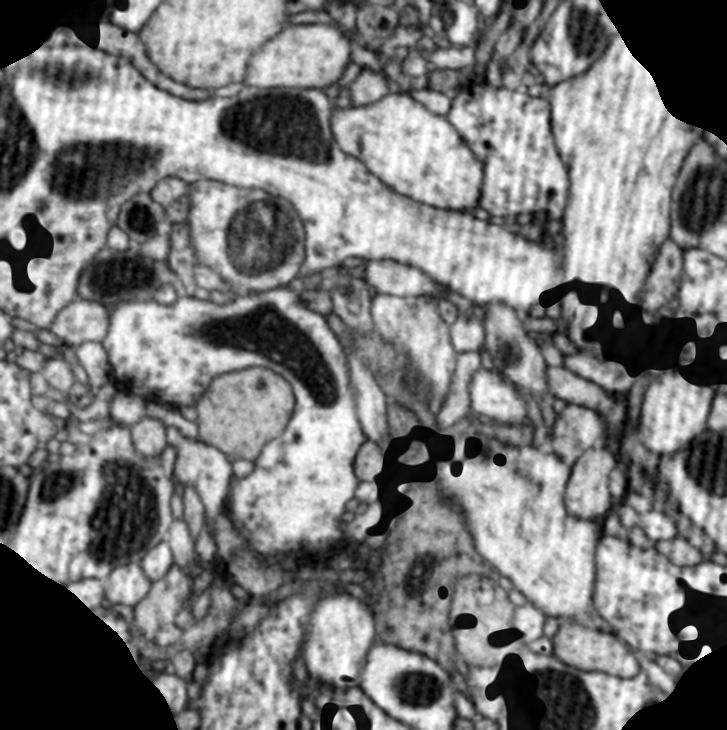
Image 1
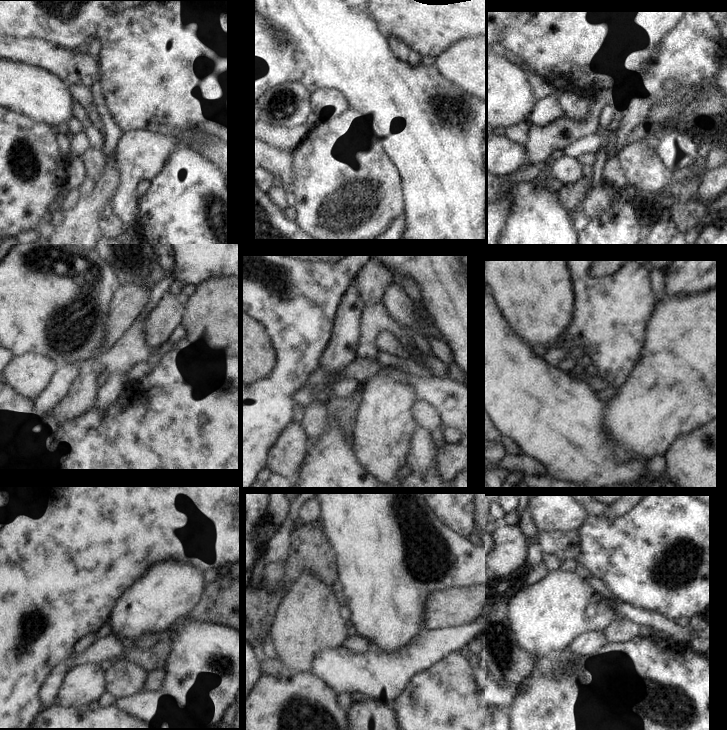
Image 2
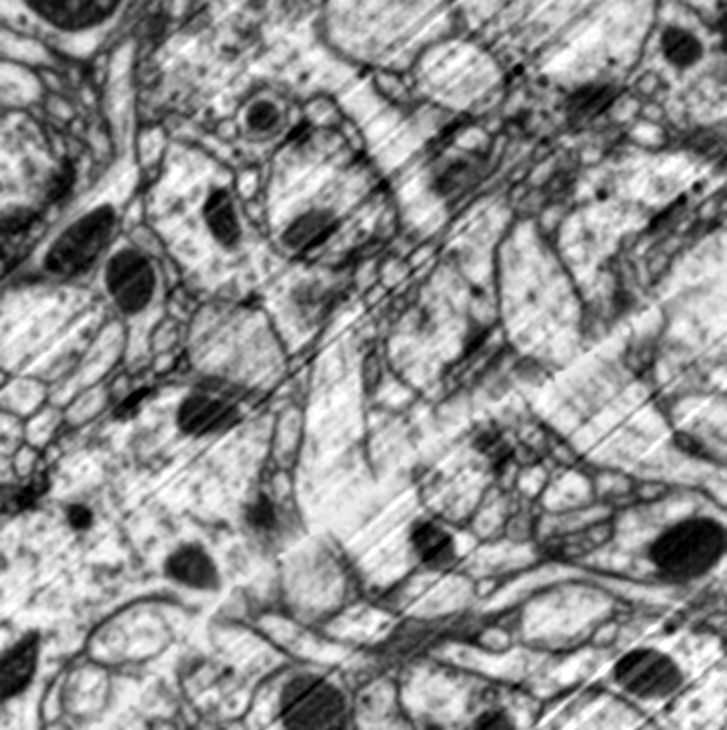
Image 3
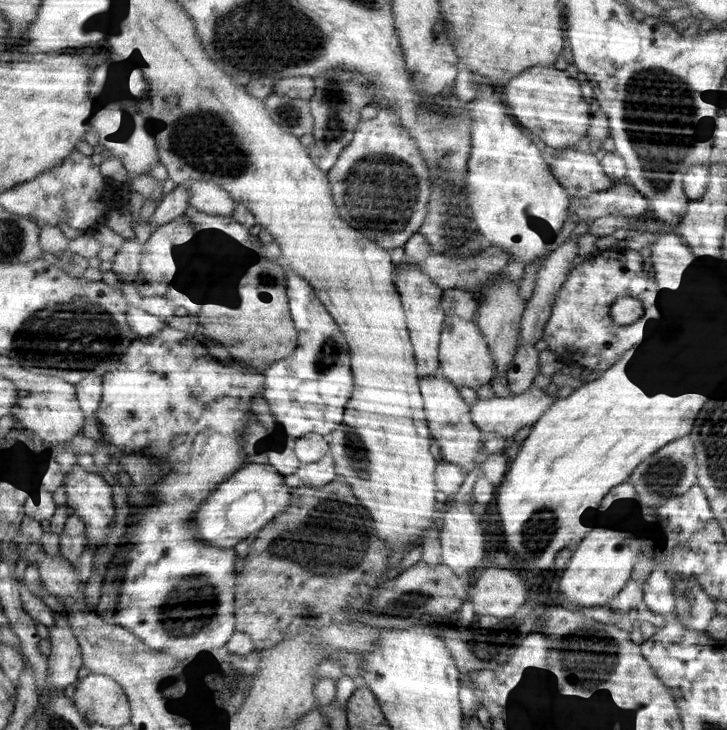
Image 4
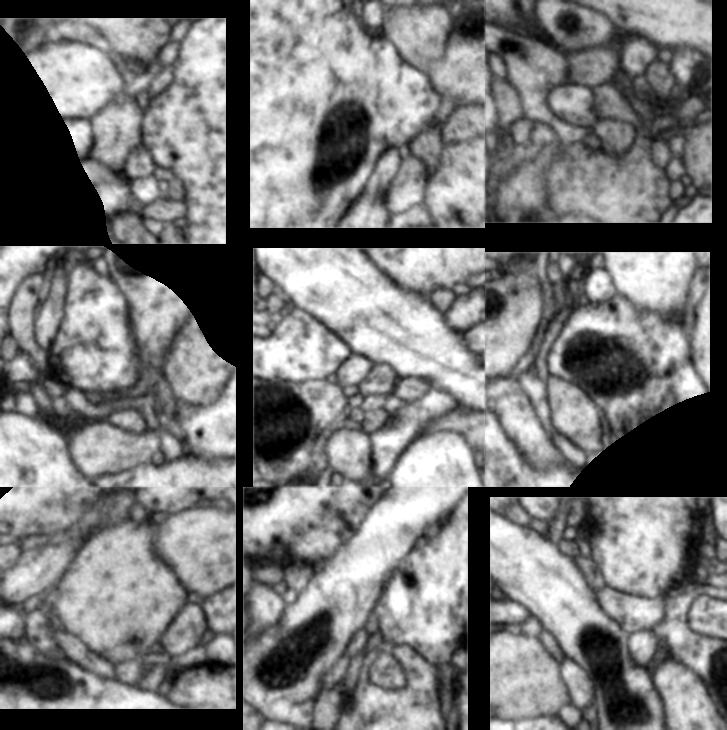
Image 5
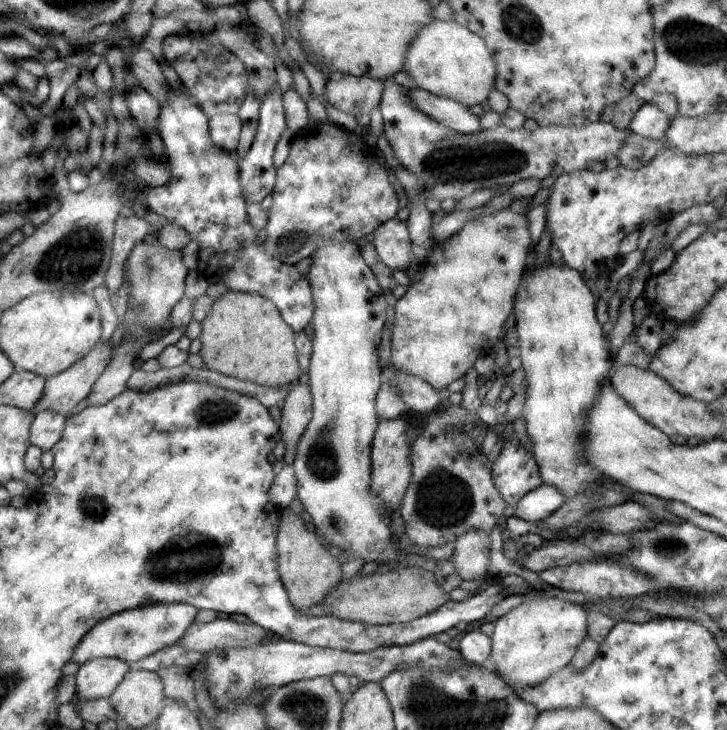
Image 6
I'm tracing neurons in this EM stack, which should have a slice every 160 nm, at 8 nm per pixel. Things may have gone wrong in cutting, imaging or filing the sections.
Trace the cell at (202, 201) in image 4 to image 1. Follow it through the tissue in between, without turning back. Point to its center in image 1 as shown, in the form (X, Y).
(83, 320)

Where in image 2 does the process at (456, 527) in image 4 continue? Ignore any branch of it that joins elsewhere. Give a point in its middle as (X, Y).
(423, 448)

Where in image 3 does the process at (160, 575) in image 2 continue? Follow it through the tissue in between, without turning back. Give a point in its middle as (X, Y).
(142, 629)

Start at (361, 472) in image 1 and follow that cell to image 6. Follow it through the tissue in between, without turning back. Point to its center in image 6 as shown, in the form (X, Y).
(296, 416)

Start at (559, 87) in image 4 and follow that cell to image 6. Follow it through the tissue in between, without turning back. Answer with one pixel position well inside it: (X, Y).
(446, 59)

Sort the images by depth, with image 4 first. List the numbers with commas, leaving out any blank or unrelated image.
4, 1, 2, 3, 6, 5

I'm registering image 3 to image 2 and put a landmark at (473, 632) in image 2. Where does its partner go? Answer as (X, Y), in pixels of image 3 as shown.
(479, 619)

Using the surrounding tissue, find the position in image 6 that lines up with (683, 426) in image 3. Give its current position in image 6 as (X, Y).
(674, 433)

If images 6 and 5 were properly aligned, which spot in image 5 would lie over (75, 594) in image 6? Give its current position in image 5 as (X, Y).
(299, 223)

